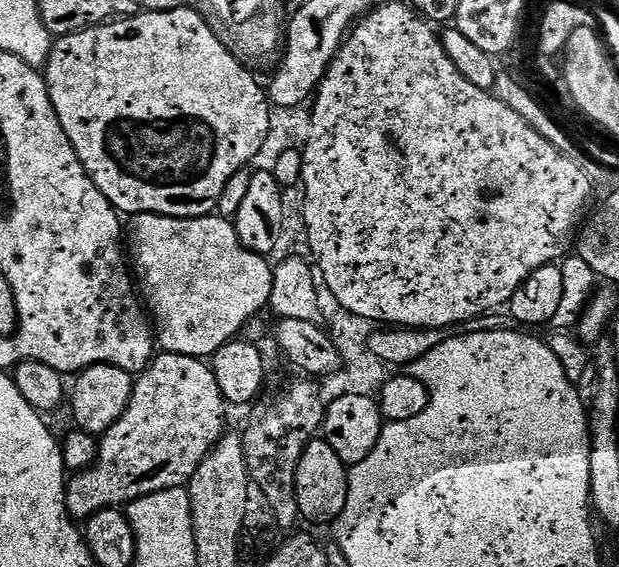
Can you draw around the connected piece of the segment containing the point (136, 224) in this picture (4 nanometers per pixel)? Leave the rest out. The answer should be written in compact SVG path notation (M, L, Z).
M137 214L131 219L132 222L126 226L126 242L130 247L130 262L134 267L134 278L138 283L139 293L142 295L143 305L150 315L150 321L154 327L154 338L159 349L166 354L177 354L178 356L190 356L201 360L211 359L213 354L218 352L227 342L233 341L236 334L256 313L267 307L270 300L270 288L272 287L273 267L268 266L269 259L263 254L255 254L253 250L247 250L240 243L240 238L236 234L236 227L227 218L219 216L209 216L206 218L167 218L161 214Z

